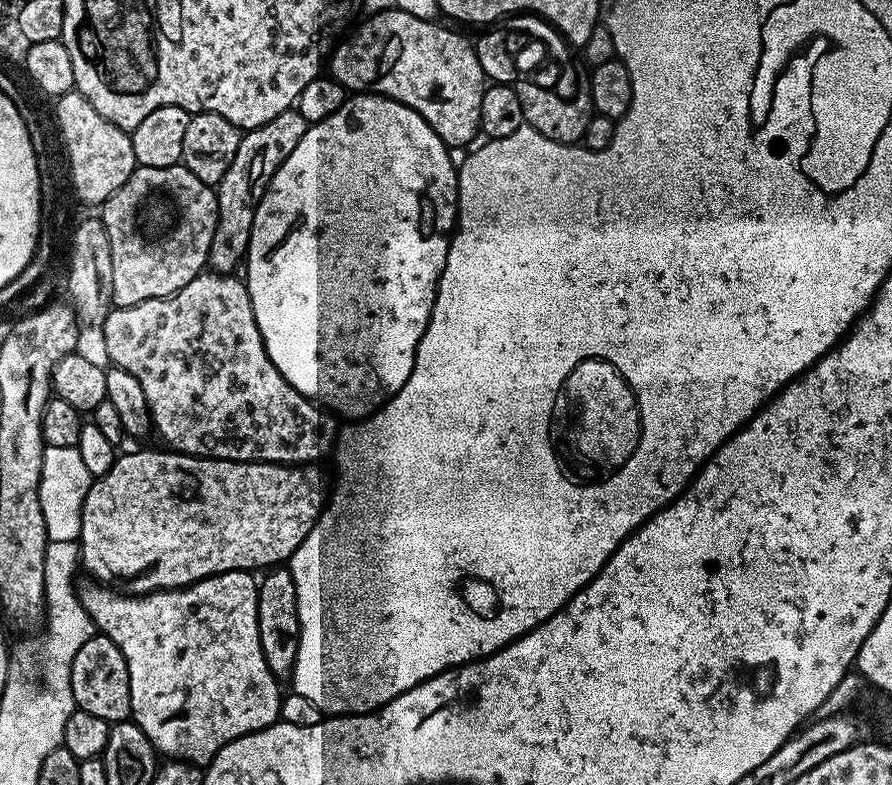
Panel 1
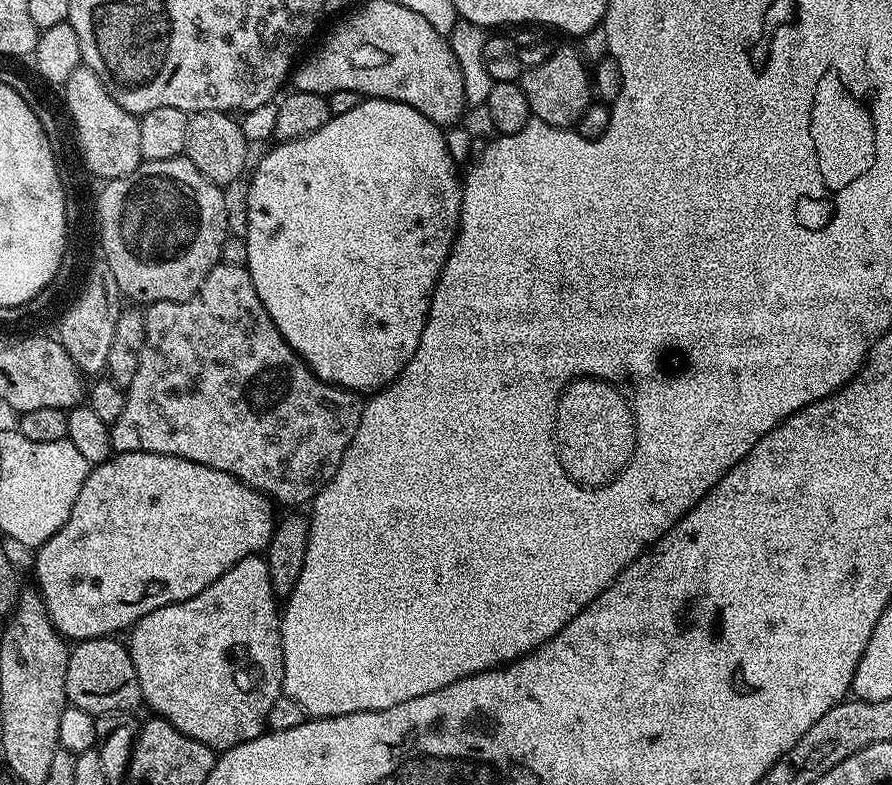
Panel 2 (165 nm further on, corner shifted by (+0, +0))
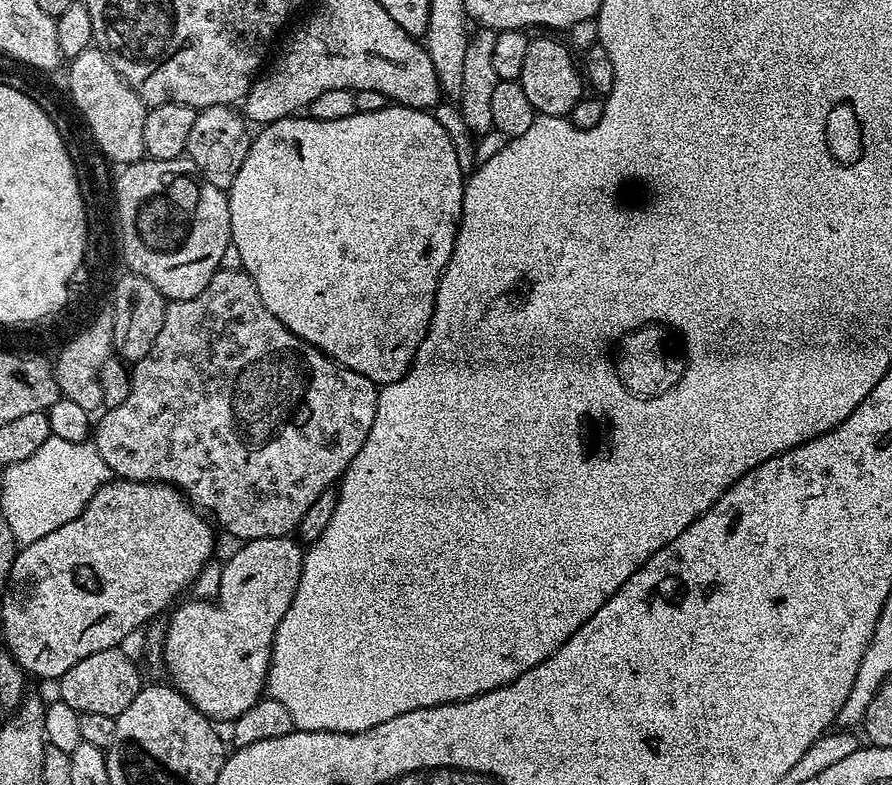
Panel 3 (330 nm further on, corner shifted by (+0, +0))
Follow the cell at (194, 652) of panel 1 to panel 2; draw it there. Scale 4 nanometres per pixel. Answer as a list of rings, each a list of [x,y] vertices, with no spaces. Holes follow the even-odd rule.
[[[263,555],[242,558],[206,590],[177,604],[162,606],[146,614],[127,633],[126,647],[138,670],[140,695],[161,720],[169,720],[182,734],[222,753],[242,742],[250,742],[265,731],[270,706],[284,686],[284,655],[280,641],[278,597],[270,582]]]

